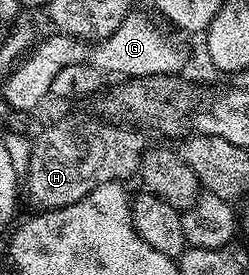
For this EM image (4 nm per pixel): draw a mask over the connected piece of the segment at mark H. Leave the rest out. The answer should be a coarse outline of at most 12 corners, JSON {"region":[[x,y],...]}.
{"region":[[117,120],[32,139],[23,194],[62,210],[138,173],[147,141]]}

